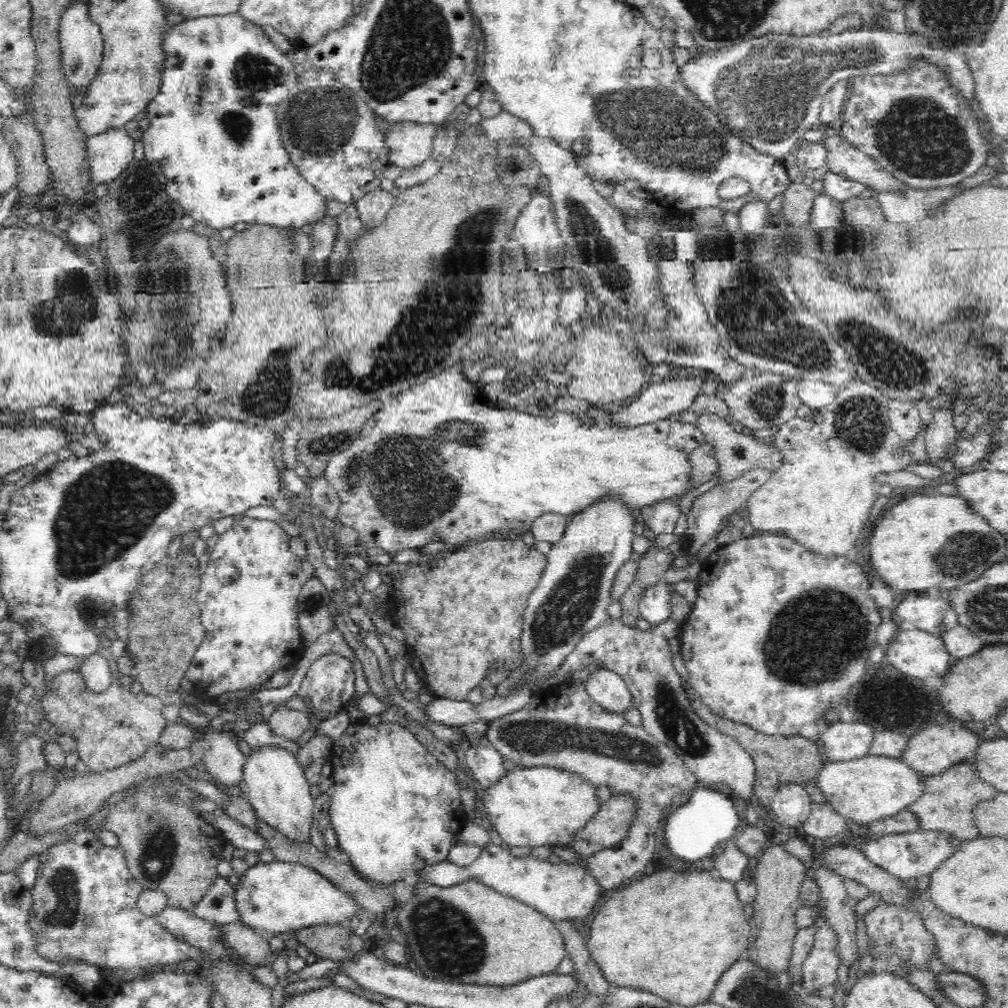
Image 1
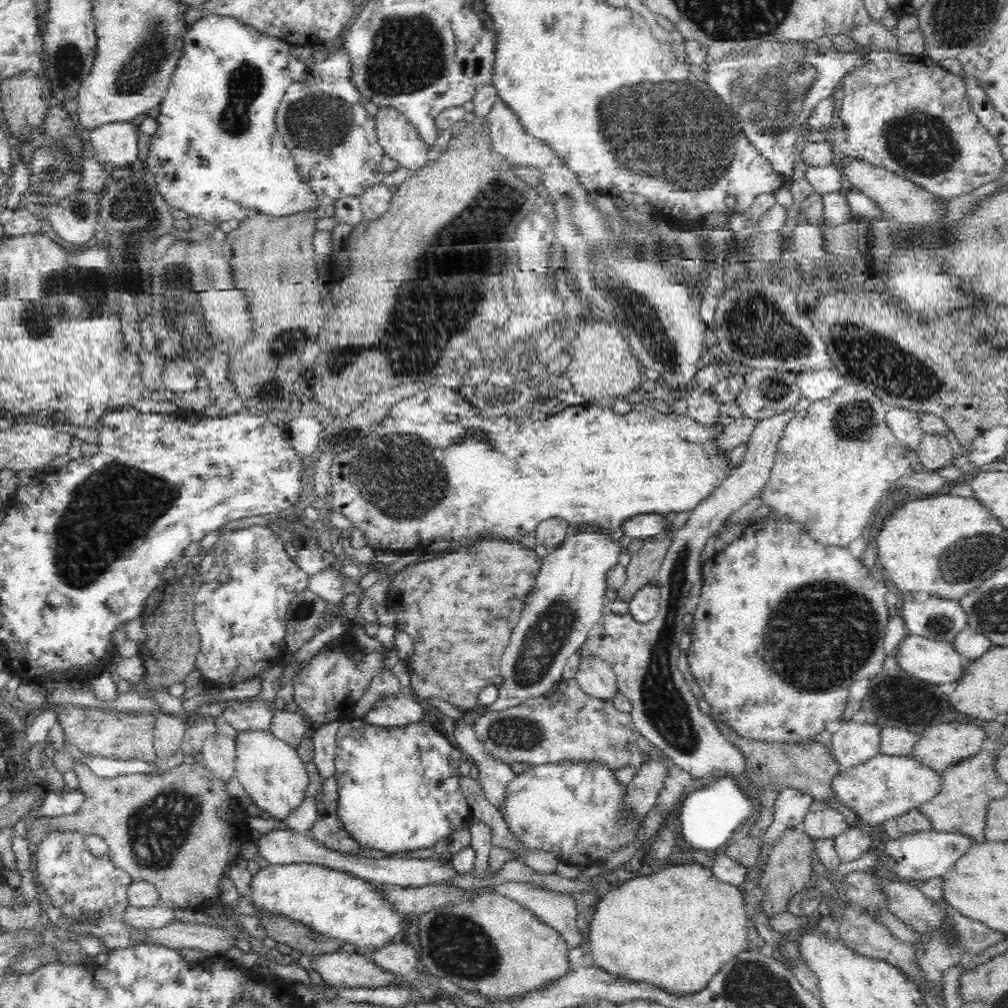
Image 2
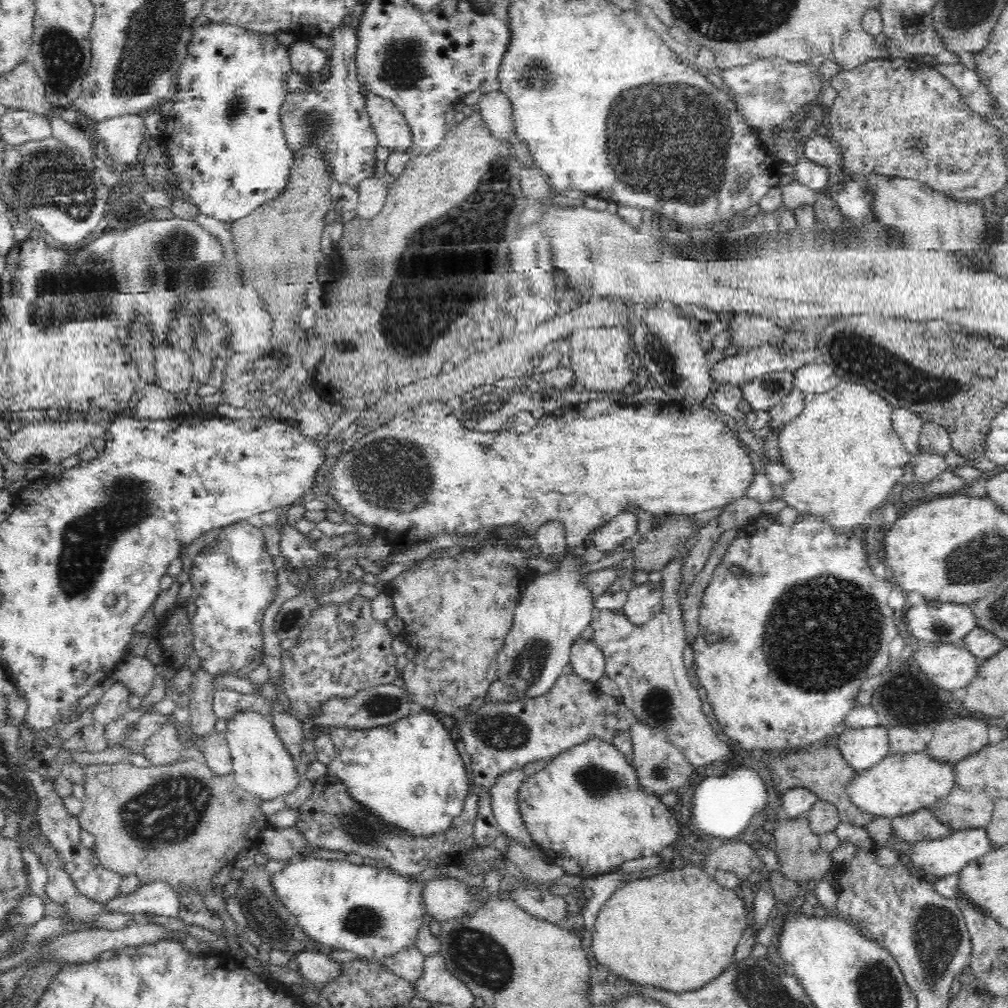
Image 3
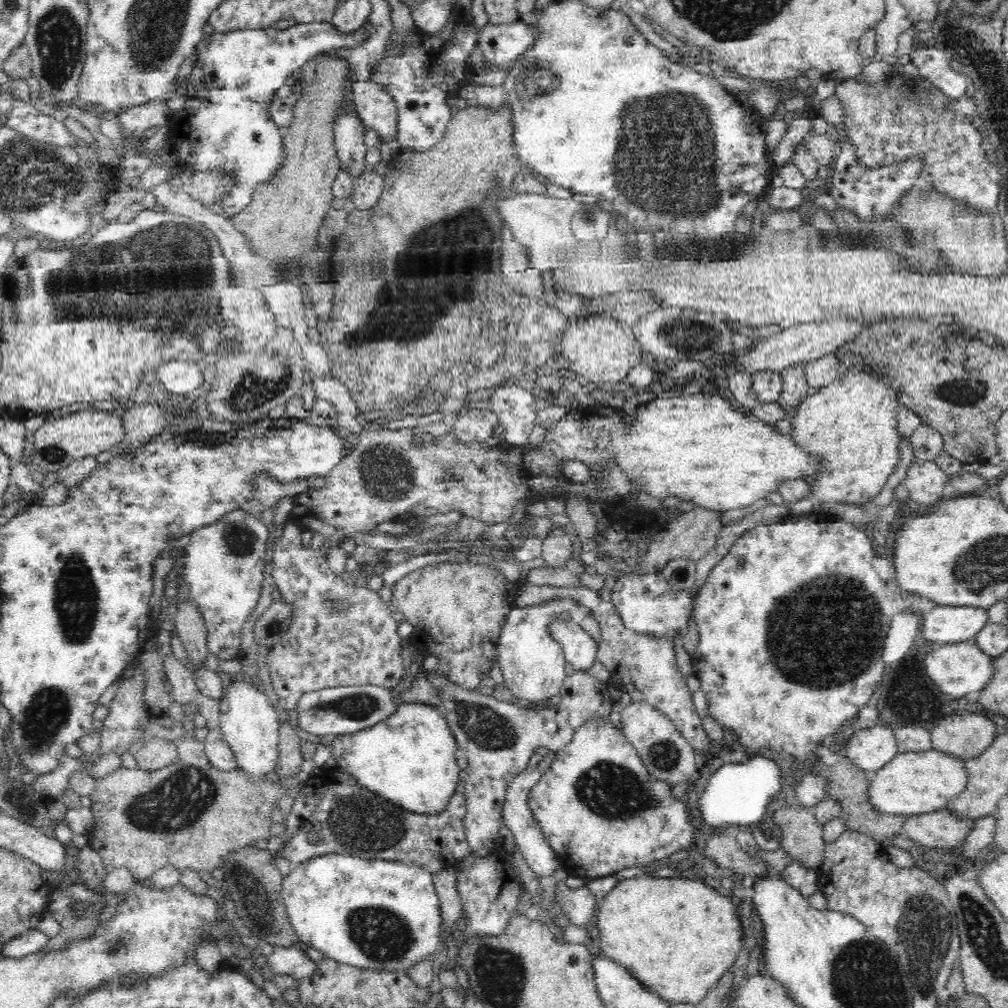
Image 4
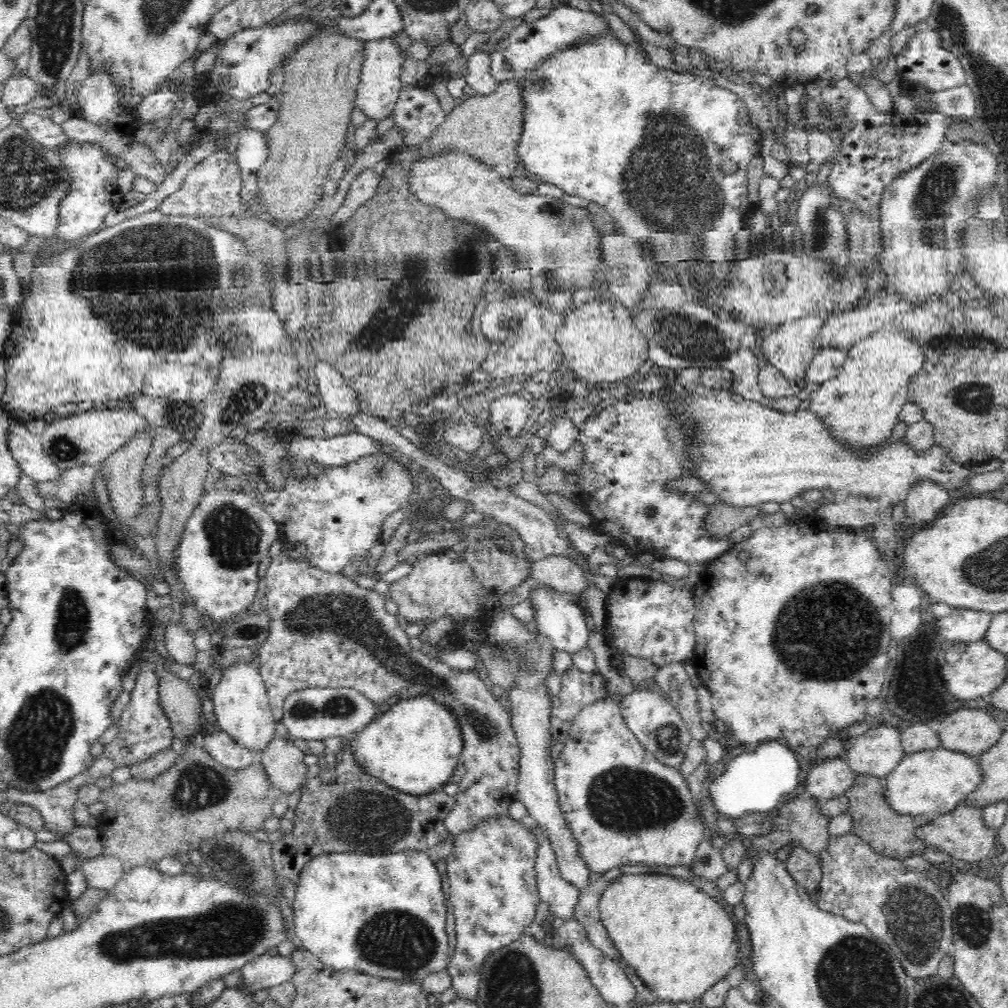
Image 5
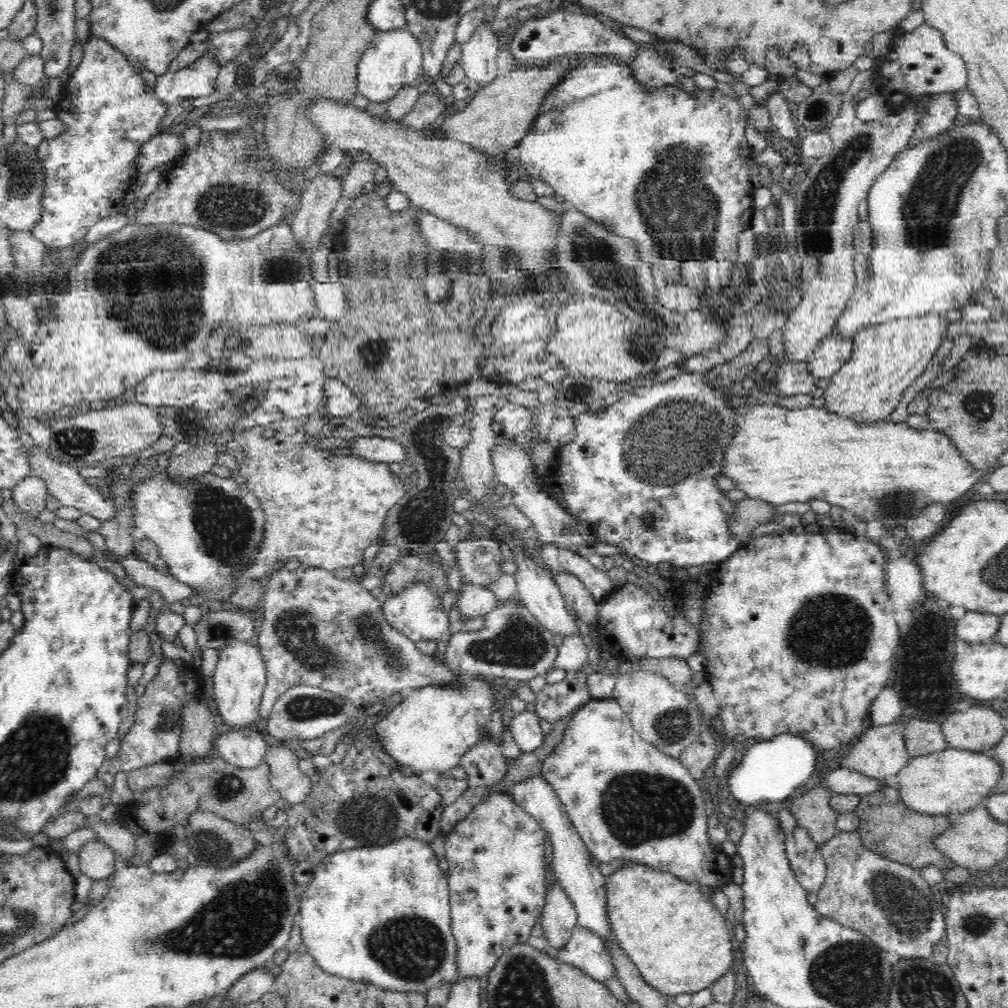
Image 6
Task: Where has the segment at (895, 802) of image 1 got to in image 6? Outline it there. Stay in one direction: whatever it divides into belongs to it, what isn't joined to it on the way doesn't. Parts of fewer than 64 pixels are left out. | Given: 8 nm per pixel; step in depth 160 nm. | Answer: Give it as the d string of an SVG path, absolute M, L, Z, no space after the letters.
M946 748L925 755L916 755L897 772L901 804L913 812L944 815L954 820L973 806L983 802L982 797L997 786L1001 766L991 753Z

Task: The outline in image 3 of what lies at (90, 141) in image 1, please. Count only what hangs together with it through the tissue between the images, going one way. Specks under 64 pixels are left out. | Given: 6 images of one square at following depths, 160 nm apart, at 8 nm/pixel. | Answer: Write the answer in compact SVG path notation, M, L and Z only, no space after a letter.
M131 114L96 123L95 138L104 144L114 162L122 162L130 169L132 163L138 161L136 158L146 130L144 119L144 114Z

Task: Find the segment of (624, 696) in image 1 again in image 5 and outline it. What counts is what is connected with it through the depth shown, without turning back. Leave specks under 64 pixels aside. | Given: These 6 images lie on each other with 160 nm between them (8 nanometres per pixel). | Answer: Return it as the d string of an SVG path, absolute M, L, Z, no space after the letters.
M538 585L538 588L534 588L529 599L535 608L533 616L537 624L537 632L551 647L568 652L570 655L578 654L580 650L587 648L591 631L588 630L585 621L586 612L583 605L570 603L562 597L562 593L546 585Z

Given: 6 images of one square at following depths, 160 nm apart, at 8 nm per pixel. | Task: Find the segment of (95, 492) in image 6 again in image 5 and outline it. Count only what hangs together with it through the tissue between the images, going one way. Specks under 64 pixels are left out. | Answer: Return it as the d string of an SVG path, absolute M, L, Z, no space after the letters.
M15 422L8 430L10 453L16 460L21 473L39 483L54 480L62 472L42 451L40 436L30 434L23 425Z

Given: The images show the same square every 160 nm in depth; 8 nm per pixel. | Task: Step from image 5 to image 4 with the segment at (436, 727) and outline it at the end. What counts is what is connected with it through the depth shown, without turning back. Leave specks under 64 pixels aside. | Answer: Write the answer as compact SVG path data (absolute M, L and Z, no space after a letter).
M401 701L396 714L386 720L352 734L336 735L331 749L331 765L352 776L361 788L405 812L440 816L460 782L457 743L447 720L434 706Z

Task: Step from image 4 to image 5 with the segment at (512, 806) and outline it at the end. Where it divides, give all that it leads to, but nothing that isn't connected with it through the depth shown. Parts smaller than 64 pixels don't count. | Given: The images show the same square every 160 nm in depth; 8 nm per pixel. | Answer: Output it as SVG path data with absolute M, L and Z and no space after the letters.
M533 818L529 828L535 842L533 864L539 899L548 905L550 920L556 917L563 921L572 920L581 890L562 877L546 829Z

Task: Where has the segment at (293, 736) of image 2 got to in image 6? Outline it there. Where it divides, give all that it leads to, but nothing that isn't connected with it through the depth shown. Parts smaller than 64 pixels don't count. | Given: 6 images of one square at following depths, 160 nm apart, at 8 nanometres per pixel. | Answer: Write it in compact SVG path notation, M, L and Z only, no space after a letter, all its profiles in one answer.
M278 742L268 743L263 762L269 766L269 777L271 778L272 787L281 794L281 798L283 798L287 806L304 802L311 789L311 776L304 774L300 770L300 759L290 748Z

